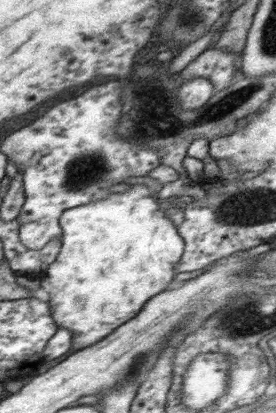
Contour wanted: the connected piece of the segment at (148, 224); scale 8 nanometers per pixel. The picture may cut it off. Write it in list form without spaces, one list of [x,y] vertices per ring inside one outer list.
[[[133,184],[104,200],[69,208],[60,216],[60,228],[63,230],[59,236],[60,252],[48,267],[47,275],[39,281],[40,287],[49,295],[51,317],[61,329],[71,329],[73,337],[69,351],[101,341],[121,323],[133,320],[153,296],[171,287],[171,279],[175,277],[173,268],[183,254],[183,241],[171,221],[157,209],[155,199],[151,197],[151,187]]]

